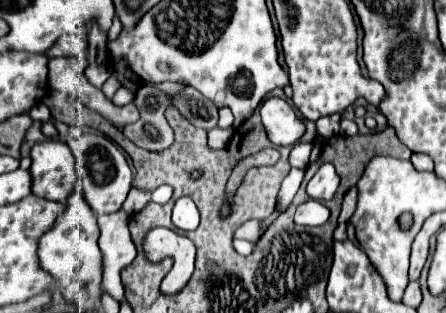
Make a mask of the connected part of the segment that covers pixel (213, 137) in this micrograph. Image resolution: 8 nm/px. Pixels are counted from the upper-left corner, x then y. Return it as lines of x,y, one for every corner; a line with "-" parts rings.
213,128
207,132
207,146
211,150
221,150
227,146
231,138
231,130
221,130
221,128

